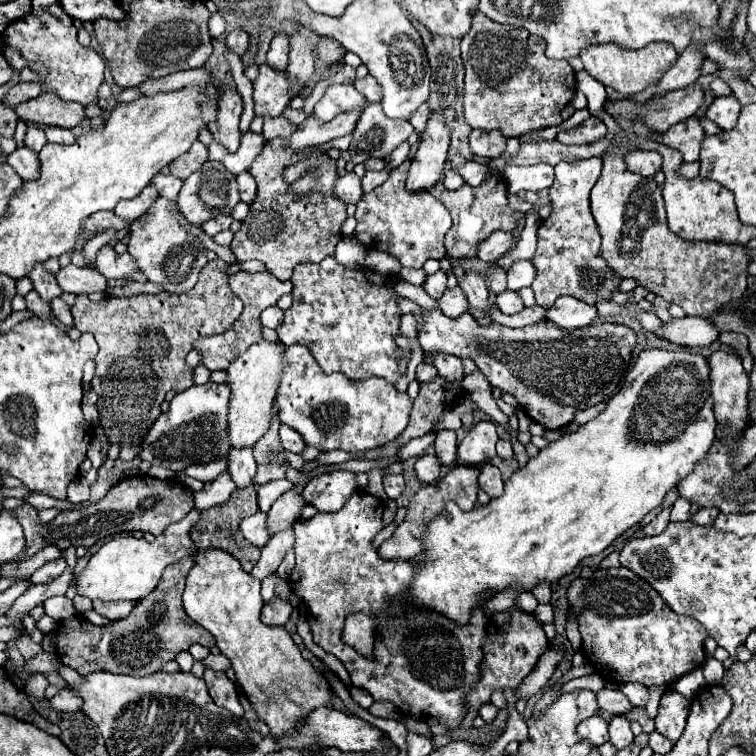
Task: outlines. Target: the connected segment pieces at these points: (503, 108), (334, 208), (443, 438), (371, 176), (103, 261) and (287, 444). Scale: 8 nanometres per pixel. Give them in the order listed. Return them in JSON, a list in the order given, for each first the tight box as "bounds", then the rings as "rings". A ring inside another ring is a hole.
[{"bounds":[461,14,575,136],"rings":[[[485,14],[473,16],[473,26],[461,40],[465,64],[463,112],[465,122],[479,130],[499,130],[503,136],[521,136],[529,130],[561,124],[561,110],[575,94],[575,72],[567,60],[549,60],[541,36],[497,24]]]},{"bounds":[229,138,345,280],"rings":[[[281,138],[265,144],[263,152],[249,170],[257,180],[257,198],[253,200],[247,218],[241,222],[241,230],[235,234],[229,246],[239,262],[261,260],[279,280],[289,280],[293,268],[301,262],[319,262],[327,256],[333,256],[335,246],[341,240],[341,224],[345,220],[343,202],[333,192],[335,180],[339,178],[335,160],[319,156],[319,166],[315,168],[319,174],[317,188],[313,194],[297,198],[289,192],[289,184],[283,180],[285,162],[291,156],[291,152],[285,152]]]},{"bounds":[435,430,457,466],"rings":[[[455,430],[437,432],[435,452],[443,464],[447,464],[447,466],[455,464],[455,456],[457,456],[457,434],[455,434]]]},{"bounds":[363,170,389,192],"rings":[[[381,170],[381,172],[365,172],[365,176],[363,176],[363,192],[371,192],[379,184],[383,184],[387,180],[387,176],[389,176],[387,170]]]},{"bounds":[95,246,139,280],"rings":[[[103,246],[99,250],[97,260],[95,260],[95,268],[109,280],[125,280],[139,270],[135,260],[131,258],[131,254],[127,254],[127,252],[117,254],[111,246]]]},{"bounds":[279,424,305,454],"rings":[[[281,424],[279,428],[279,438],[281,438],[281,446],[289,452],[295,452],[295,454],[301,454],[303,448],[305,448],[305,442],[301,438],[299,432],[295,432],[293,428],[289,428],[287,424]]]}]

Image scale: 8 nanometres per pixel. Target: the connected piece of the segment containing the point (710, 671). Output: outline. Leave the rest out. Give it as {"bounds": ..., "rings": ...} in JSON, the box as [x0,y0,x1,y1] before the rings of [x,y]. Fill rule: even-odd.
{"bounds":[702,657,725,684],"rings":[[[709,657],[704,662],[702,671],[707,684],[720,684],[725,673],[725,668],[722,662]]]}

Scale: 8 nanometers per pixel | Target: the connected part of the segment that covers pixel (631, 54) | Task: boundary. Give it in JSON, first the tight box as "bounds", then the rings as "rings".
{"bounds":[579,42,677,96],"rings":[[[653,42],[649,46],[643,46],[639,50],[627,50],[617,44],[595,44],[587,46],[579,52],[581,62],[585,64],[585,70],[599,80],[603,86],[611,86],[613,90],[621,92],[623,96],[635,96],[637,92],[645,90],[651,84],[657,84],[661,76],[675,64],[677,52],[671,44],[665,42]]]}

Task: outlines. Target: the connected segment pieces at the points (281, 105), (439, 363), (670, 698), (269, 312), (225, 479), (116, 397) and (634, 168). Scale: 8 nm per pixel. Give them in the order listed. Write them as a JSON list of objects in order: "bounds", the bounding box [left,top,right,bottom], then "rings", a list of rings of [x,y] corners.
[{"bounds":[253,64,291,116],"rings":[[[269,64],[259,66],[253,90],[257,116],[281,116],[291,100],[291,80],[287,78],[287,72],[279,72]]]},{"bounds":[433,352,465,380],"rings":[[[435,352],[433,354],[433,364],[439,370],[439,374],[445,376],[447,380],[461,380],[465,376],[463,366],[461,366],[461,358],[457,358],[457,356]]]},{"bounds":[655,690,689,744],"rings":[[[667,690],[659,702],[655,728],[659,734],[663,734],[675,744],[685,730],[687,716],[689,716],[689,700],[675,690]]]},{"bounds":[261,306,283,328],"rings":[[[271,306],[261,312],[261,324],[267,328],[277,328],[283,322],[283,310],[279,306]]]},{"bounds":[195,472,235,510],"rings":[[[221,472],[215,480],[205,482],[203,490],[195,492],[195,508],[205,510],[211,506],[219,506],[229,500],[233,490],[235,490],[235,482],[231,480],[229,472]]]},{"bounds":[71,258,243,460],"rings":[[[219,258],[207,262],[195,288],[183,294],[137,294],[129,300],[105,298],[101,304],[91,302],[87,294],[77,296],[71,308],[75,328],[91,332],[99,344],[91,382],[101,396],[95,406],[109,442],[121,448],[121,460],[139,458],[141,444],[161,414],[165,394],[193,386],[193,368],[187,366],[185,356],[201,338],[223,334],[239,318],[243,304],[229,288],[227,268]]]},{"bounds":[625,150,661,178],"rings":[[[633,150],[625,156],[625,164],[629,172],[635,172],[645,178],[653,178],[657,170],[661,170],[661,154],[659,152],[643,152]]]}]

